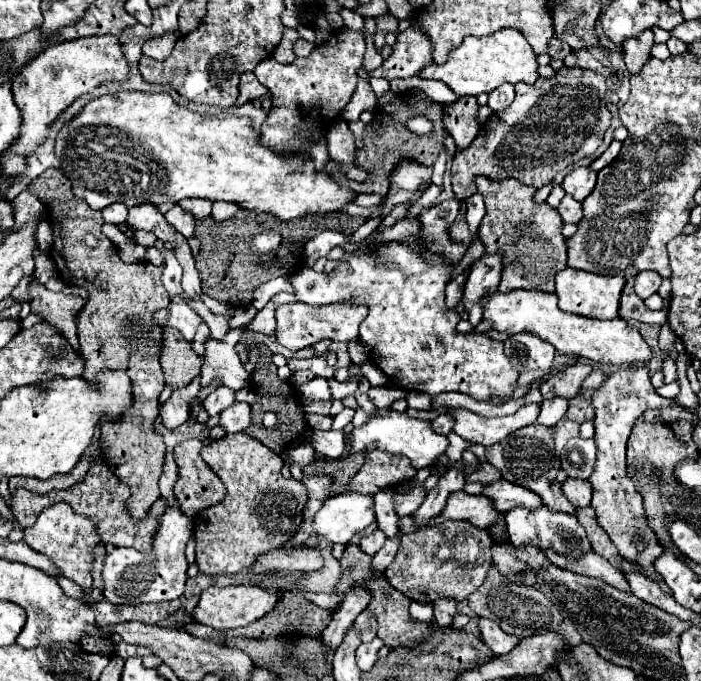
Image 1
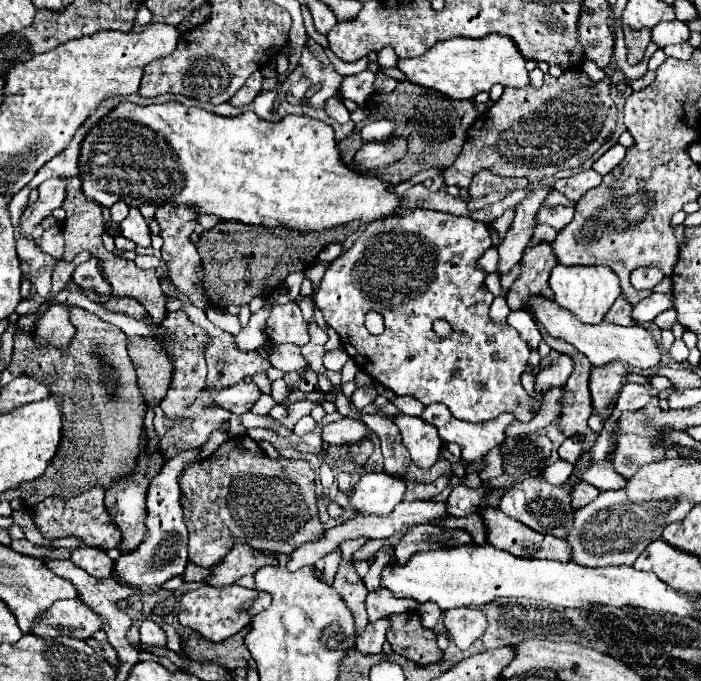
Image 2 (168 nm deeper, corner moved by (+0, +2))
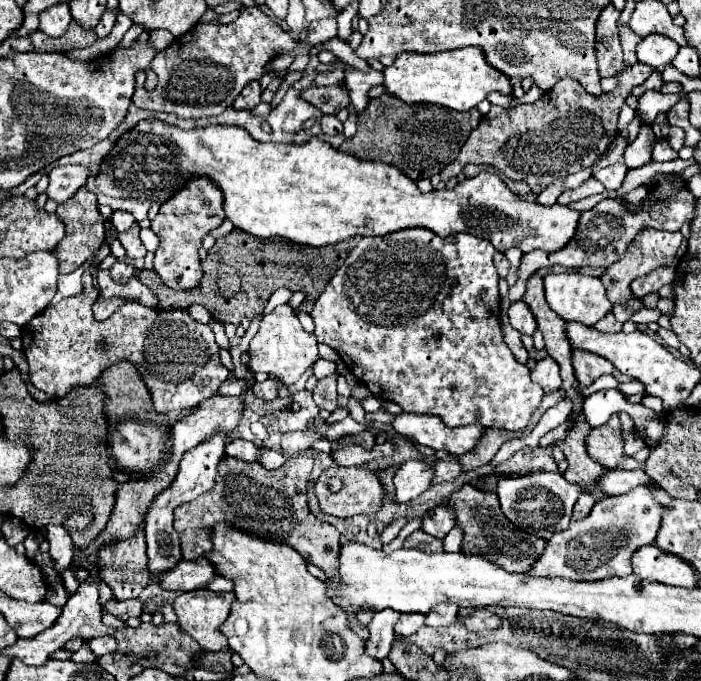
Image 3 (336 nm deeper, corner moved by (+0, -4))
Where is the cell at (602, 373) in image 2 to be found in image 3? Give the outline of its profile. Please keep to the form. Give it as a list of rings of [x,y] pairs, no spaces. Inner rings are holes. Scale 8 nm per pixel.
[[[573,350],[573,368],[581,386],[591,386],[599,376],[613,374],[613,364],[609,364],[601,356],[583,350]]]

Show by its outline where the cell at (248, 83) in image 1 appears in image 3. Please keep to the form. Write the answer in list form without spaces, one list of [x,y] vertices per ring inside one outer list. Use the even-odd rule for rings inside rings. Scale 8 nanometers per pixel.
[[[255,80],[255,82],[249,82],[249,86],[245,86],[239,94],[239,98],[233,102],[233,108],[237,110],[251,110],[255,108],[259,102],[261,102],[261,84]]]

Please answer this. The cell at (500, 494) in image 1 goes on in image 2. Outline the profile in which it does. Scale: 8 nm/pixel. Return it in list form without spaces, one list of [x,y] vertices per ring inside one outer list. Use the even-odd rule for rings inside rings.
[[[465,484],[455,486],[451,490],[449,498],[447,498],[447,514],[455,516],[455,518],[461,518],[461,516],[469,516],[469,514],[477,512],[489,490],[491,488],[485,486],[485,484],[481,488],[477,488],[477,490],[467,488]]]

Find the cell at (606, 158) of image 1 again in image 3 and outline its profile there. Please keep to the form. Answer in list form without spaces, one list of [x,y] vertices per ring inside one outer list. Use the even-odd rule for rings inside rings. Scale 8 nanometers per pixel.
[[[617,162],[593,172],[593,178],[597,178],[607,190],[619,190],[625,180],[625,174],[627,174],[627,166],[623,162]]]

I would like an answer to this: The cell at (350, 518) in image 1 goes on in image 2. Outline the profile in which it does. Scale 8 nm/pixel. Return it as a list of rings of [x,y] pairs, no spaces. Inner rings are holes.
[[[369,472],[361,476],[357,488],[353,490],[351,504],[361,514],[385,516],[403,500],[405,488],[407,482],[399,476]]]

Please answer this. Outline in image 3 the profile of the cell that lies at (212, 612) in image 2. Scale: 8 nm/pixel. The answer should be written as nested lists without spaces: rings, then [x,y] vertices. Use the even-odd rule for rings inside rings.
[[[193,590],[175,598],[173,608],[179,626],[207,652],[227,648],[227,638],[219,630],[233,606],[235,594],[221,594],[211,590]]]

